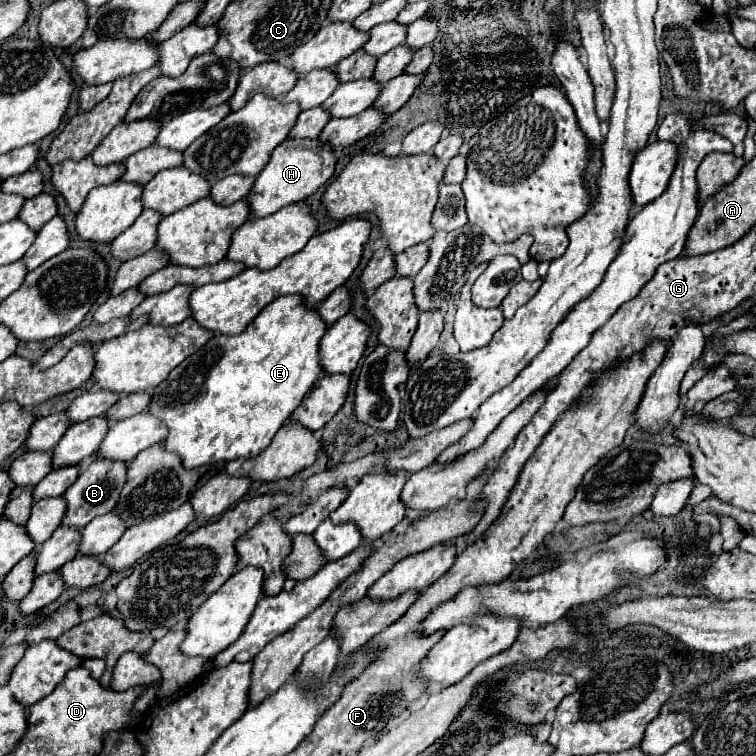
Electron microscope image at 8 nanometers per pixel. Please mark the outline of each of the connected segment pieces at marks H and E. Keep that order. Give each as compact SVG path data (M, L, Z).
M284 140L278 144L278 148L274 148L266 168L256 176L256 182L250 188L250 196L246 196L246 202L250 204L250 216L264 218L284 206L304 200L334 174L334 166L336 158L332 150L318 140Z
M290 294L280 296L270 306L262 308L262 312L248 324L242 334L216 334L210 338L206 346L188 356L170 372L162 384L152 390L148 414L156 416L168 426L168 436L164 440L166 450L178 454L186 470L258 456L258 452L270 444L274 432L278 432L284 420L294 412L306 392L310 392L322 376L318 342L324 332L326 324L318 320L314 308L308 308L302 302L302 296Z

